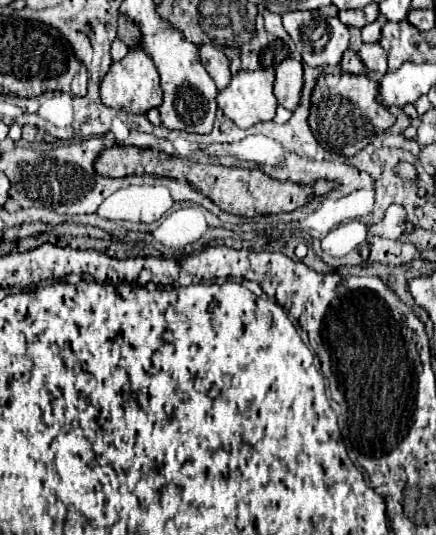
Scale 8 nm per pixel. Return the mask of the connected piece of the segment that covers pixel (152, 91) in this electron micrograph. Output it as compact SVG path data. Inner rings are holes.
M130 49L124 59L114 61L110 65L110 71L104 75L104 81L100 83L100 99L104 105L128 113L146 113L152 107L158 107L162 103L162 89L152 59L140 49Z

